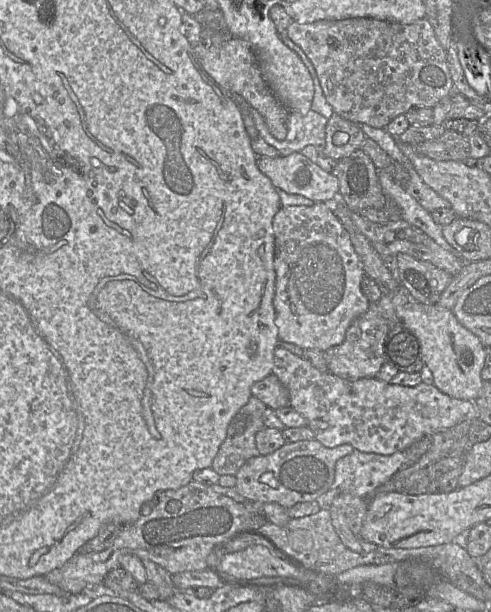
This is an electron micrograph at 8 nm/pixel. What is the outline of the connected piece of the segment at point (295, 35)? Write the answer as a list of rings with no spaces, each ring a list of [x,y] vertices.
[[[374,18],[321,20],[305,24],[293,21],[287,27],[286,34],[312,63],[326,101],[334,112],[357,124],[385,128],[412,107],[433,108],[453,92],[447,50],[441,46],[427,18],[409,25]]]

